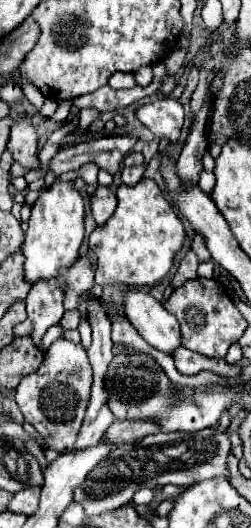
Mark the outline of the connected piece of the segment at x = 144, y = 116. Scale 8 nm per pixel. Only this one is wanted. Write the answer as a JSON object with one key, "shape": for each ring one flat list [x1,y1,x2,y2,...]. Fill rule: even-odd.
{"shape":[[158,98,150,104,140,106,136,116,158,140,168,140,170,144,180,142,180,132,182,132,182,124,184,124,184,110,178,100]]}

